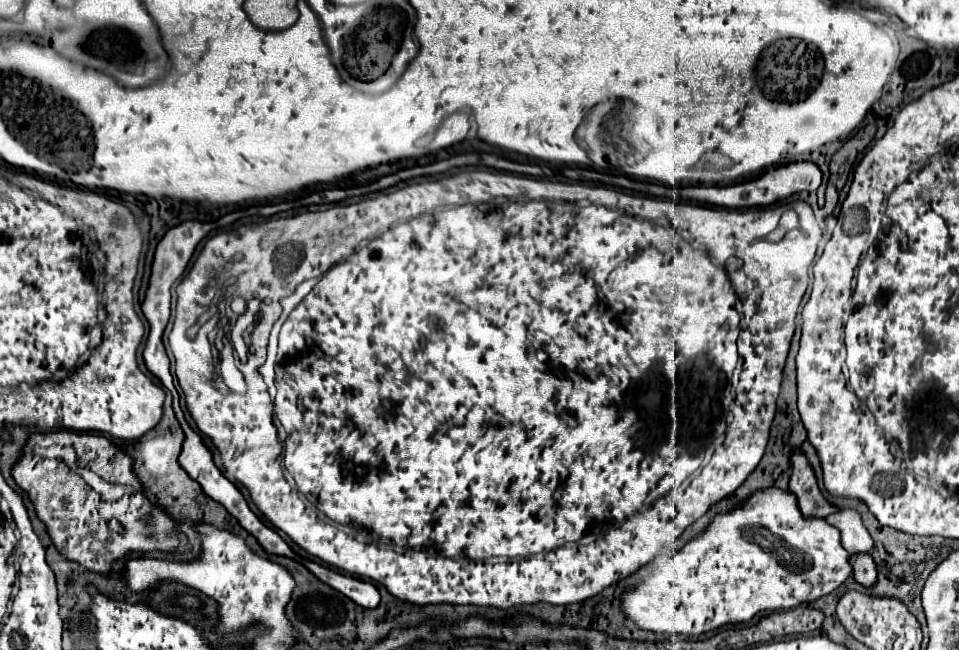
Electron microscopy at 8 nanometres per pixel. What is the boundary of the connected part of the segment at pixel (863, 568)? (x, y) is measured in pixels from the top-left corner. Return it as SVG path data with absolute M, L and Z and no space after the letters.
M852 554L850 564L854 568L854 578L860 584L872 586L876 582L876 564L870 554Z

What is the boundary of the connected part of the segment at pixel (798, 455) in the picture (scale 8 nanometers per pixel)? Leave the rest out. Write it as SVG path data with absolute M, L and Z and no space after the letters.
M794 450L790 454L790 462L792 462L790 492L798 498L800 512L804 516L816 516L816 518L826 518L828 514L836 512L836 508L832 504L828 504L826 498L822 496L814 470L812 470L808 458L804 456L804 452Z

